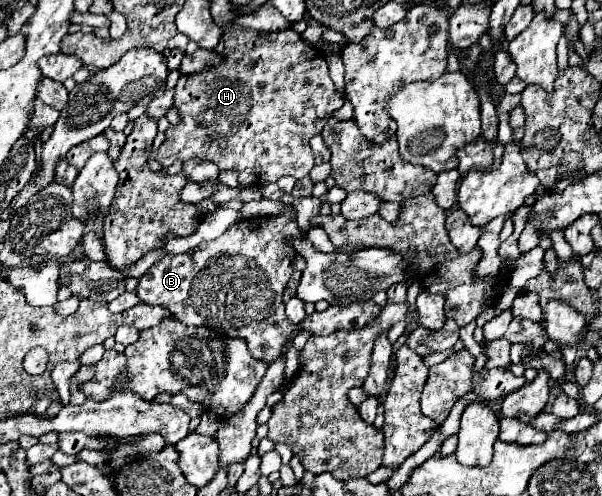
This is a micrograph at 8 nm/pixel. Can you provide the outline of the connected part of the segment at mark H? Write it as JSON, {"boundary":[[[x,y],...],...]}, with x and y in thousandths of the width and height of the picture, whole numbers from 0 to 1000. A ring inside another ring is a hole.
{"boundary":[[[379,50],[372,58],[369,127],[332,147],[302,151],[289,183],[289,216],[299,224],[302,248],[276,264],[276,284],[262,300],[259,325],[279,337],[286,325],[329,317],[359,329],[365,341],[392,341],[399,353],[399,381],[425,377],[432,365],[435,373],[455,369],[468,353],[485,353],[492,361],[508,357],[522,337],[515,280],[528,272],[542,240],[571,212],[571,192],[558,183],[545,151],[545,127],[528,95],[512,91],[492,63],[442,67],[399,50]]]}

